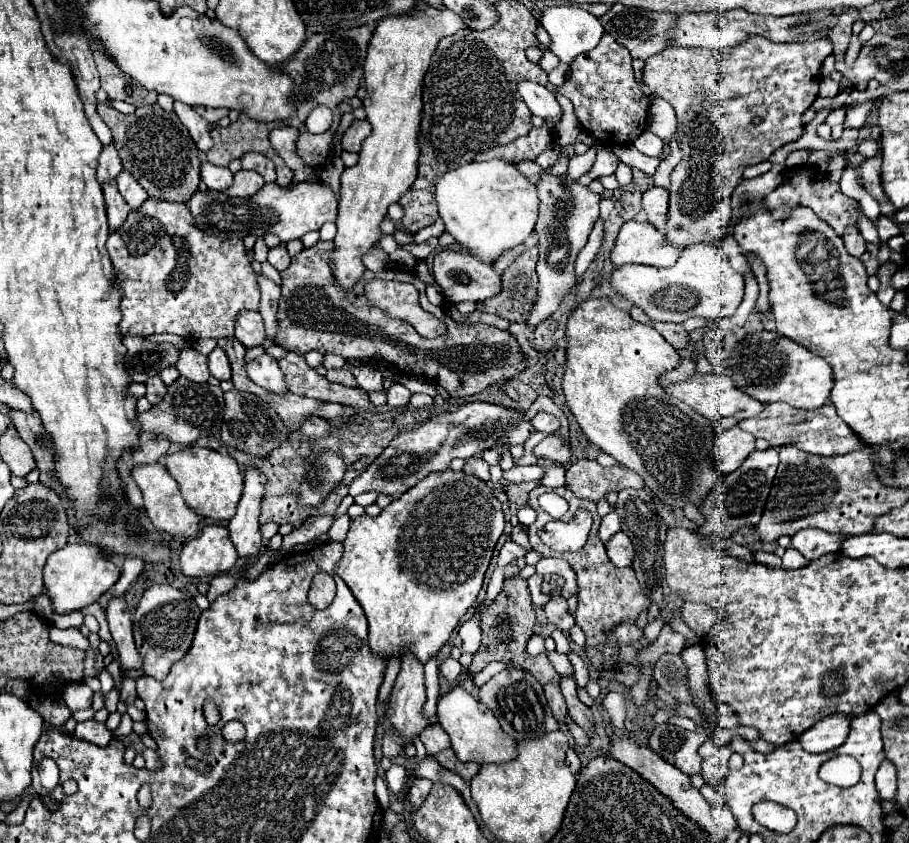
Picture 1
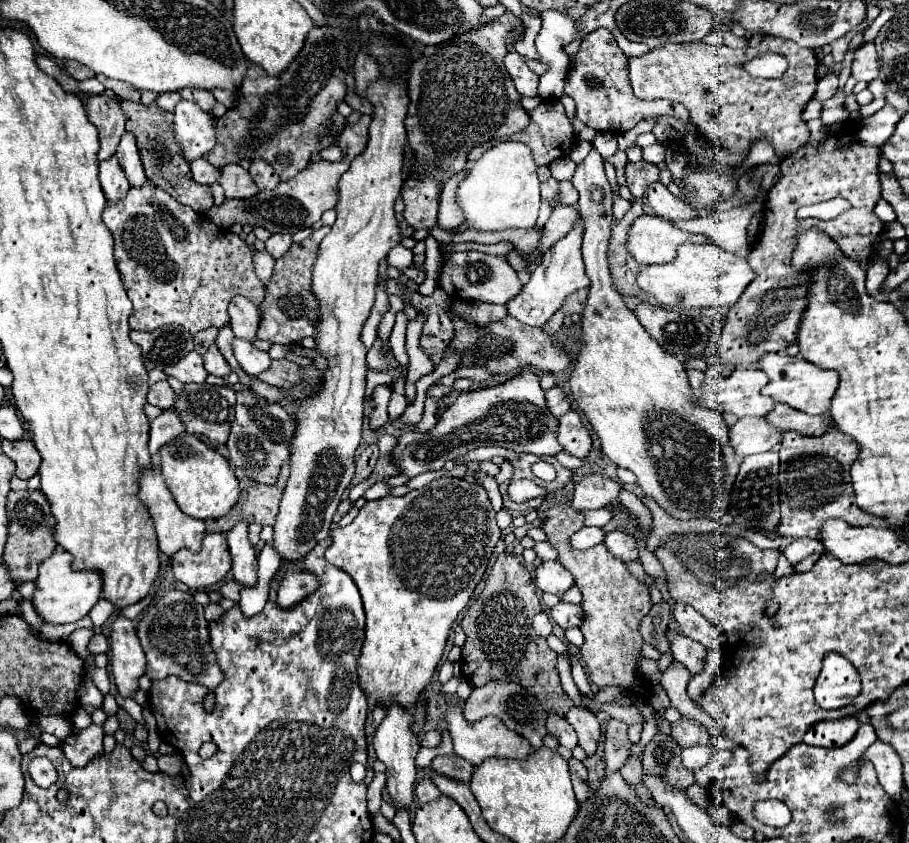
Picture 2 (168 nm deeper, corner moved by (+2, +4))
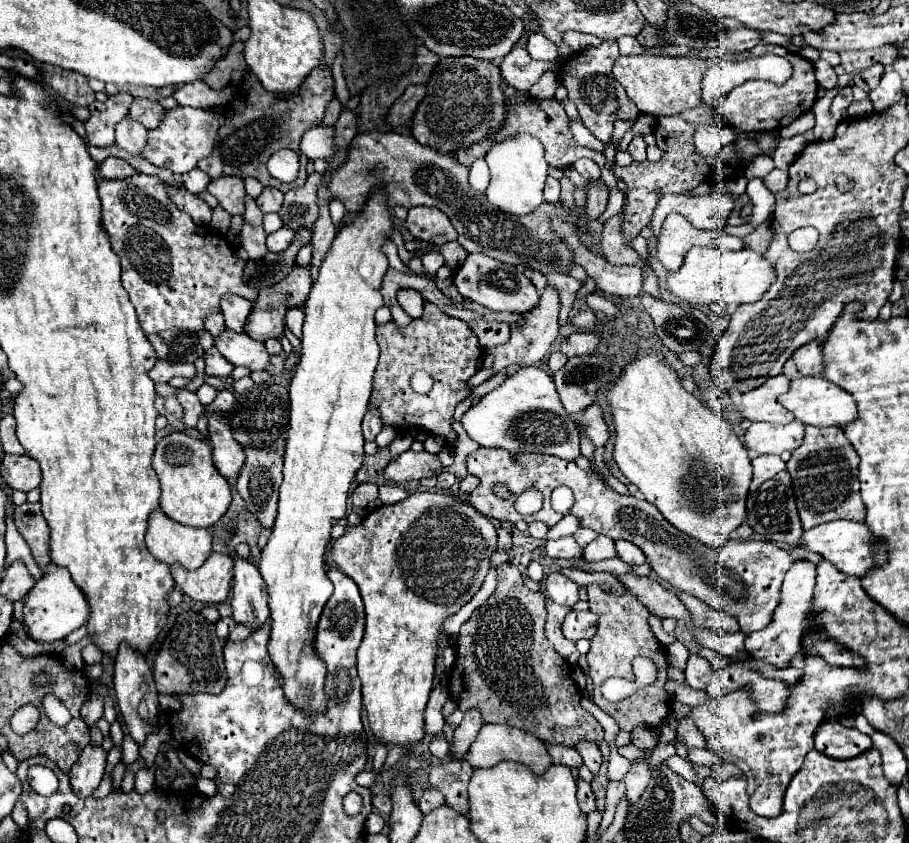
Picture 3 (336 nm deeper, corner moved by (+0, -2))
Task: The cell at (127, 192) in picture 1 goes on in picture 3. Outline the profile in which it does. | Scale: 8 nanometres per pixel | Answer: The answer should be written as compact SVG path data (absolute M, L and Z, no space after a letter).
M125 117L117 125L115 135L117 135L117 145L123 151L127 151L133 157L143 157L143 149L147 145L147 129L143 125L133 121L131 117Z

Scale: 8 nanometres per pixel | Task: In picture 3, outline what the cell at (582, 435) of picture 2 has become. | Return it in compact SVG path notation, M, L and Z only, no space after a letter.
M591 405L587 407L585 411L579 413L577 421L575 421L581 429L581 433L593 441L595 447L603 447L609 439L609 431L607 431L607 425L603 421L603 415L601 415L601 409L599 405Z

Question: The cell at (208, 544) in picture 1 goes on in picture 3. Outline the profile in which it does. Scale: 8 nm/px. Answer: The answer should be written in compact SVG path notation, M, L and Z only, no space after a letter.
M213 551L199 569L189 571L175 563L171 575L175 585L191 599L201 603L223 603L231 589L233 559L225 553Z

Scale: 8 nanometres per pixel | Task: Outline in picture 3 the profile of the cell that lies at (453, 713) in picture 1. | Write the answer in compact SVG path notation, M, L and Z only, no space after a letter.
M491 723L481 727L479 743L473 743L469 747L469 751L465 755L465 761L475 769L477 767L493 767L499 761L517 761L517 763L527 765L537 775L541 775L551 765L551 757L545 749L545 743L539 741L535 735L525 733L521 729L515 729L511 725L491 725Z

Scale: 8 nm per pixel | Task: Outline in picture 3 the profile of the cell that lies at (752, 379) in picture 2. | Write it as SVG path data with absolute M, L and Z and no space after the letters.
M779 373L779 377L767 377L763 385L743 393L741 399L741 417L749 421L767 421L767 423L791 423L795 417L783 405L777 403L777 397L787 391L789 377Z

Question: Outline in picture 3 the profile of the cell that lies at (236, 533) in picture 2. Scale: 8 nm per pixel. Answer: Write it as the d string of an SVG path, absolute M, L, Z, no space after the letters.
M233 555L235 577L233 577L233 619L237 623L245 623L251 629L257 629L269 619L267 605L267 585L251 561Z

